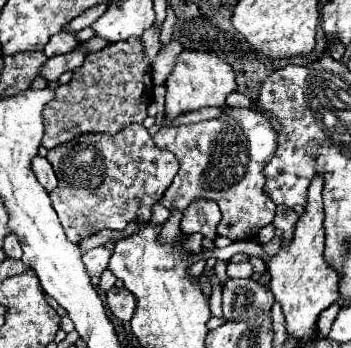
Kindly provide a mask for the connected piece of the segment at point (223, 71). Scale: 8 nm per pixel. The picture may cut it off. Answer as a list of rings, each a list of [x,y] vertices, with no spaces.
[[[182,51],[166,81],[166,119],[176,119],[178,115],[200,107],[224,107],[226,97],[232,91],[236,91],[236,81],[234,71],[226,61],[204,51]]]

